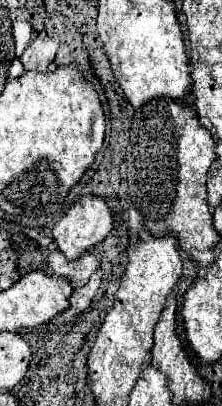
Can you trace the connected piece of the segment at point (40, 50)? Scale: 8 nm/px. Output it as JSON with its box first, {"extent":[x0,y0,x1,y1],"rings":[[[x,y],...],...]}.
{"extent":[23,37,59,71],"rings":[[[37,37],[23,55],[23,65],[27,71],[47,71],[59,49],[57,37]]]}

